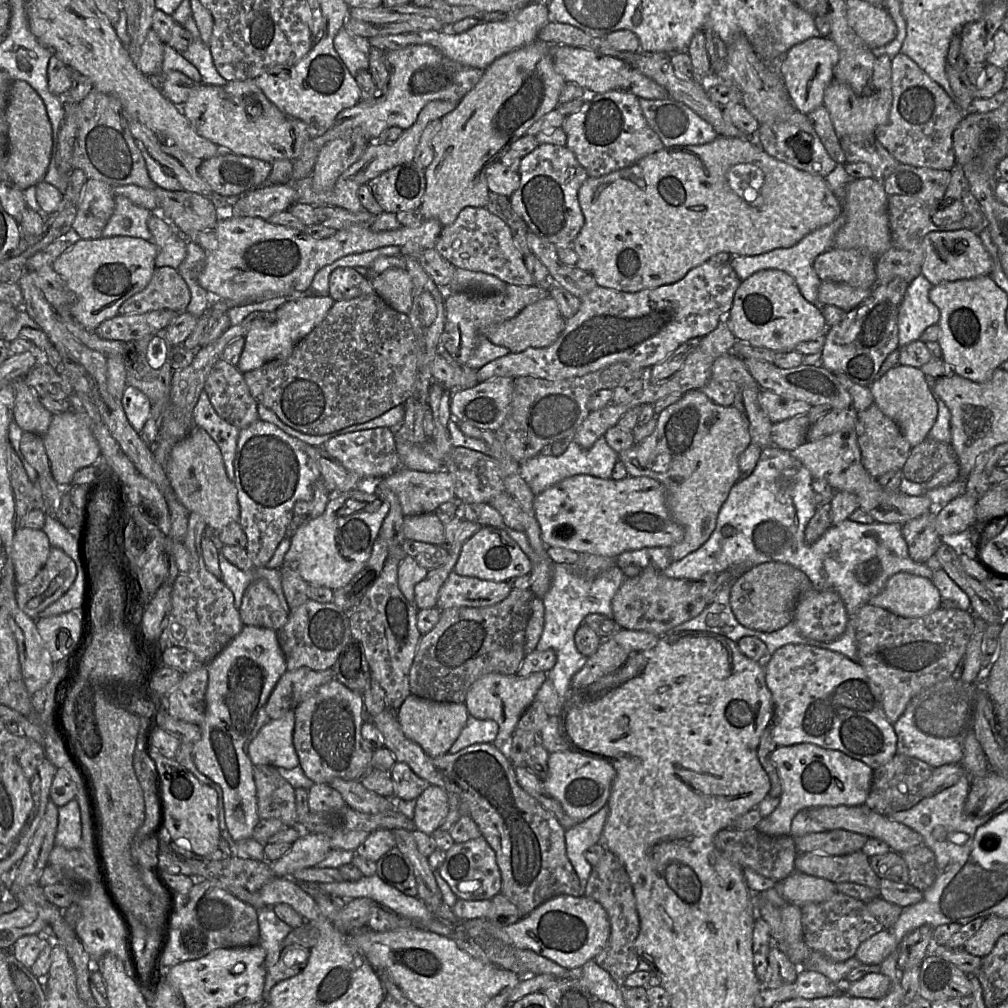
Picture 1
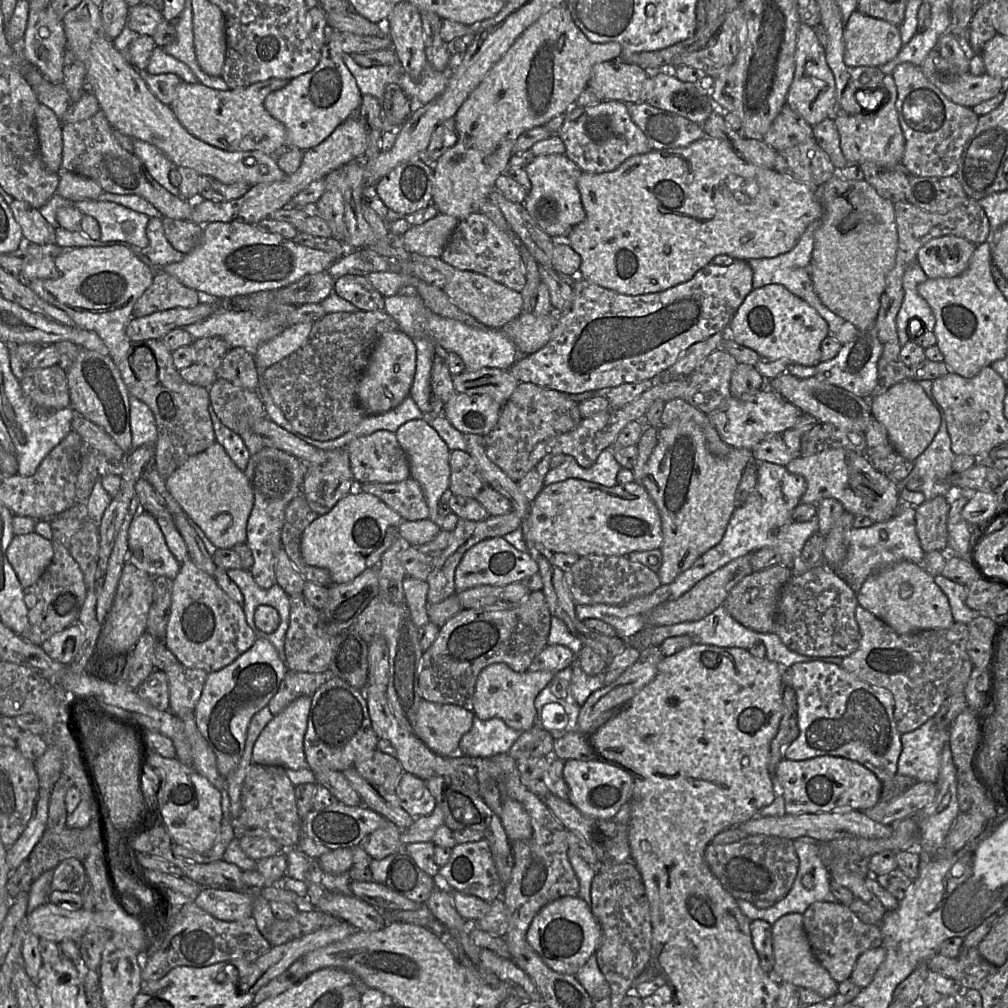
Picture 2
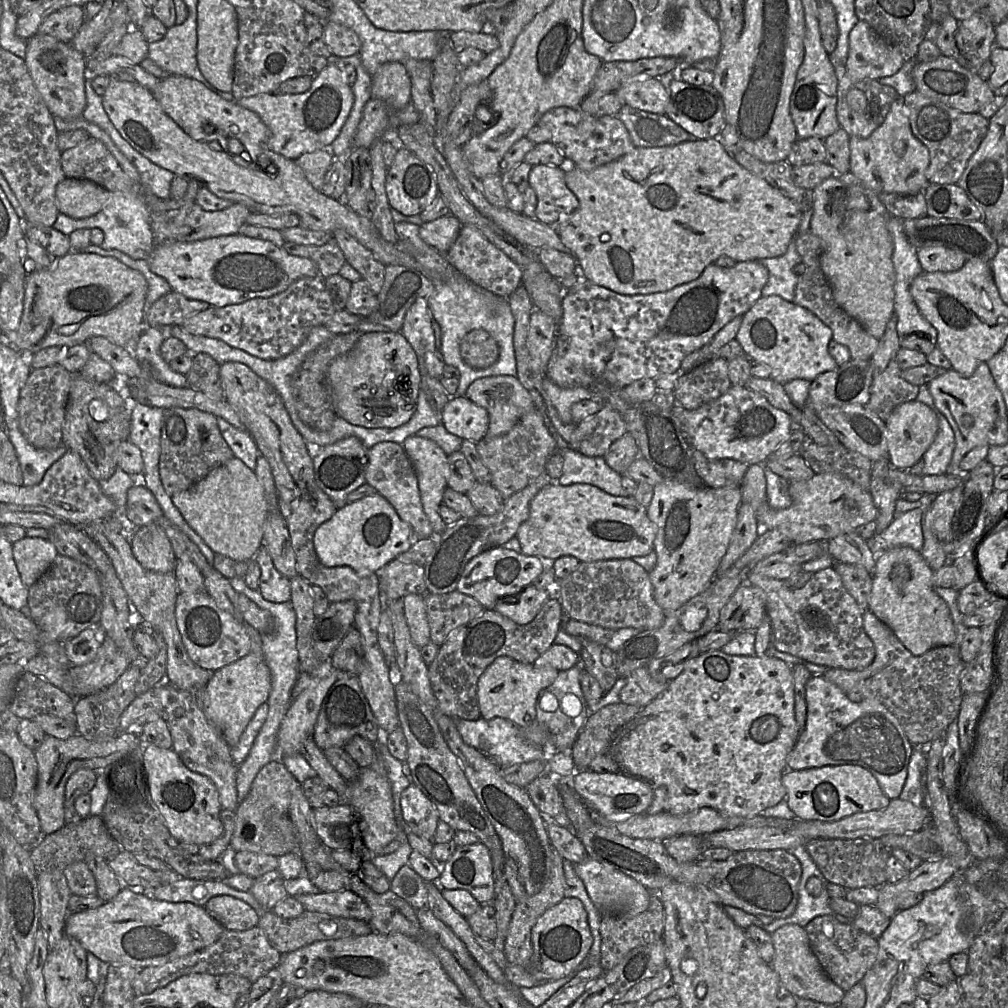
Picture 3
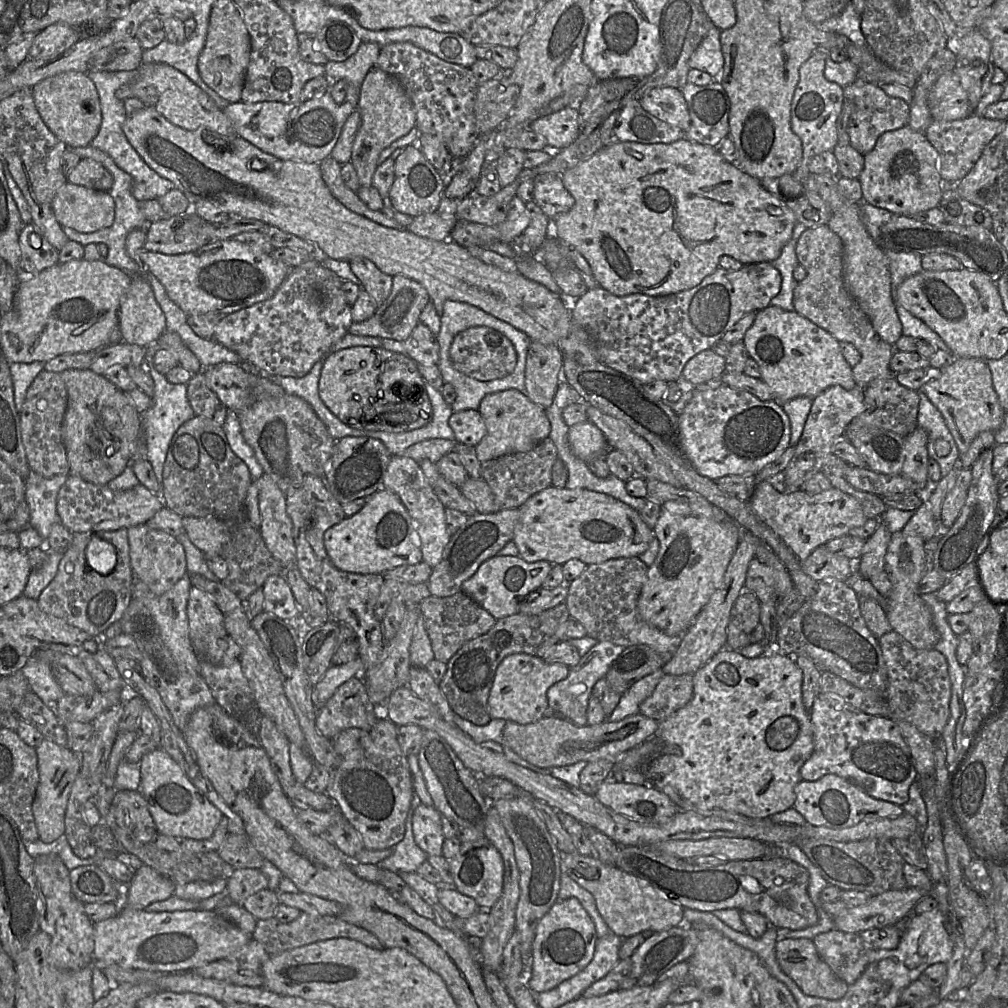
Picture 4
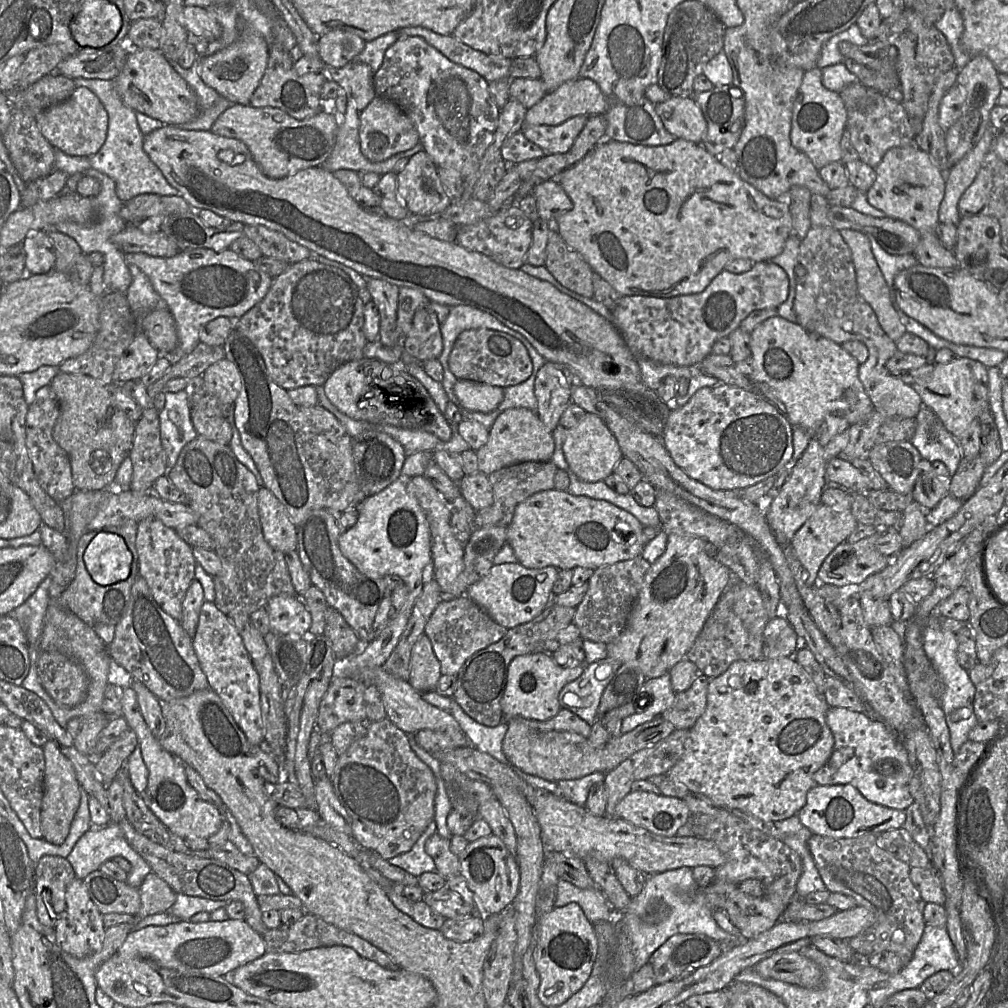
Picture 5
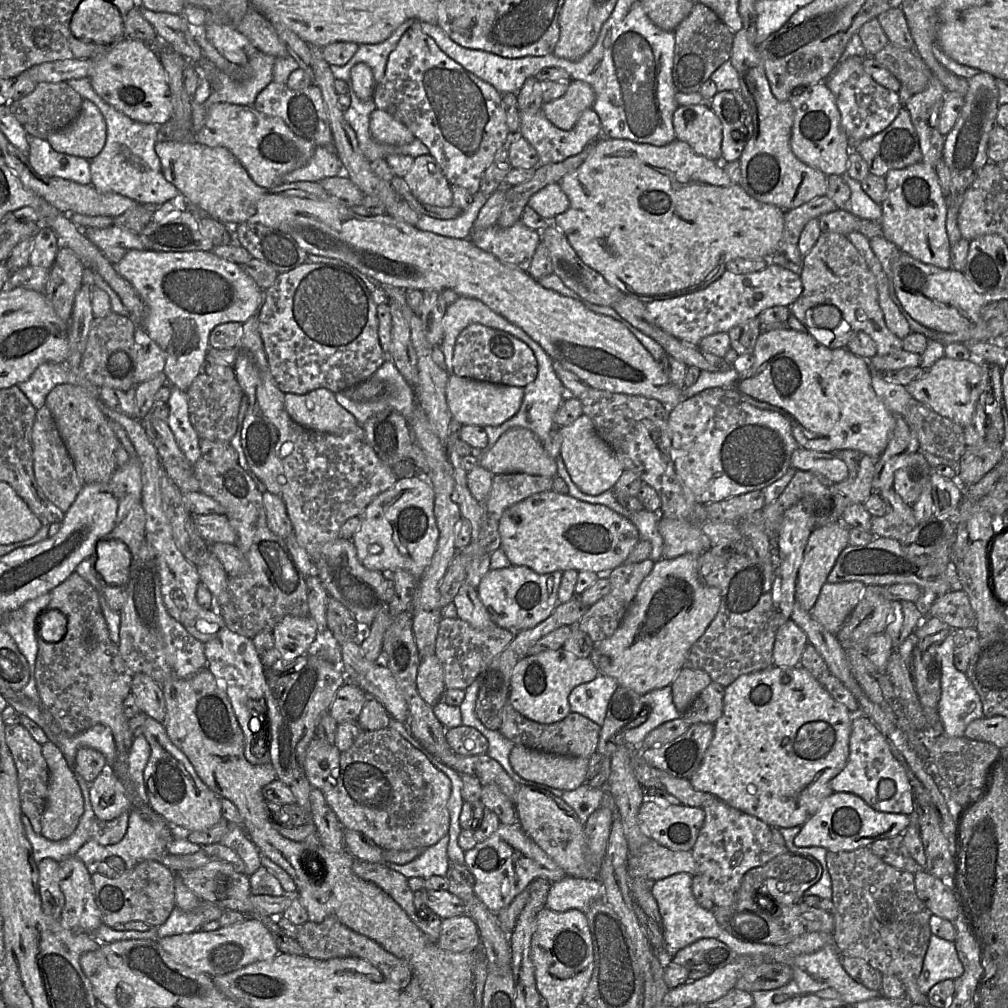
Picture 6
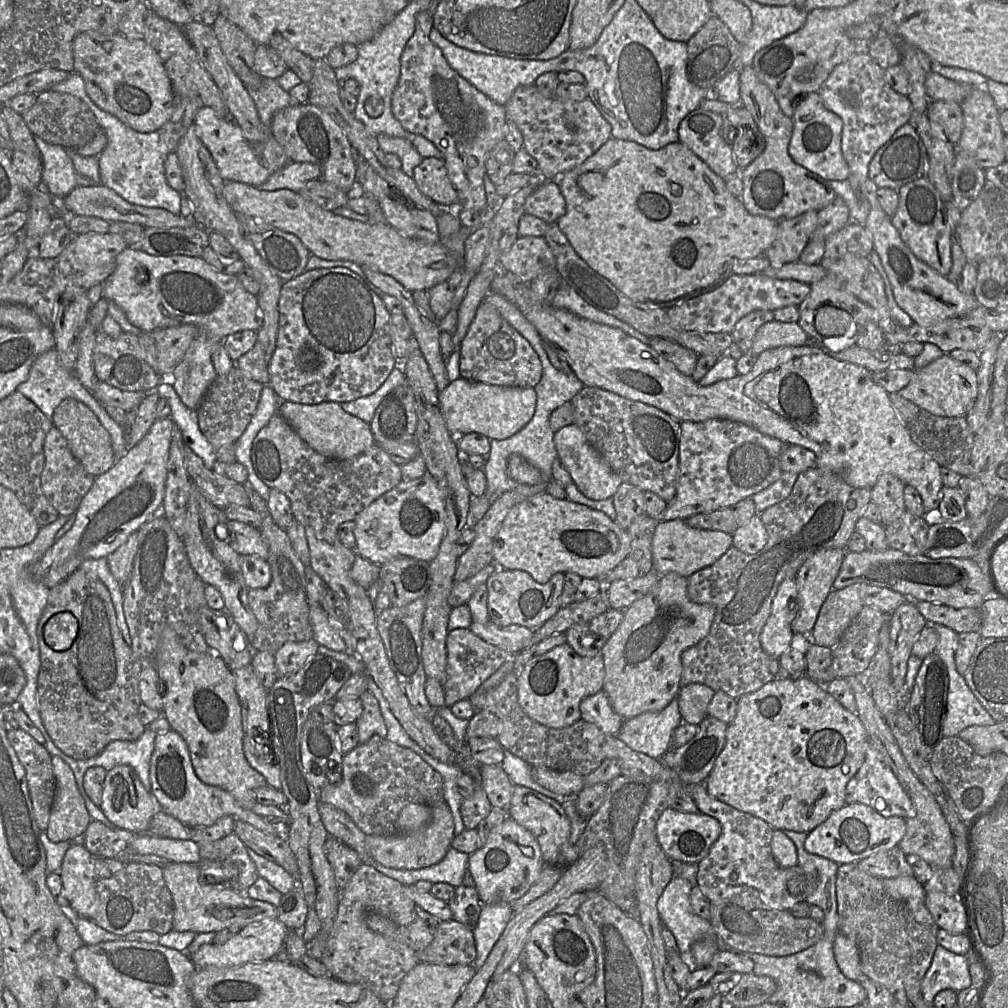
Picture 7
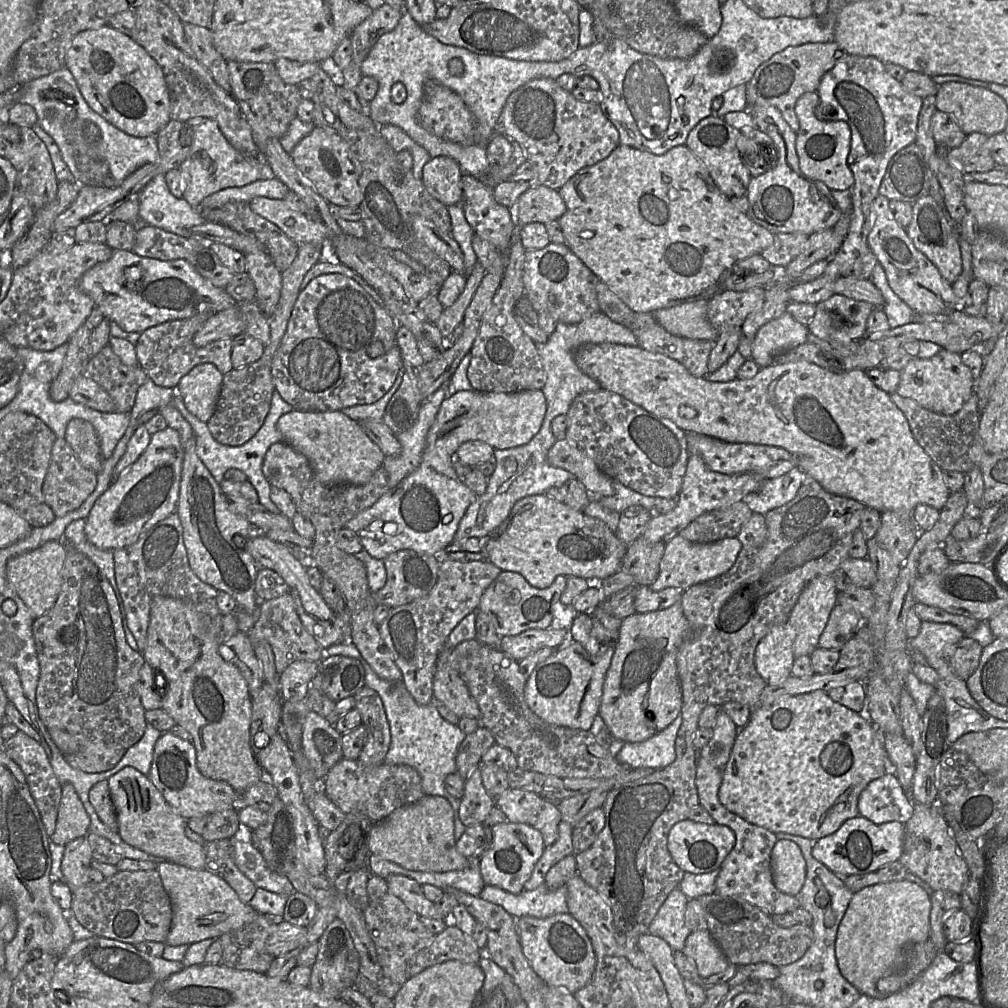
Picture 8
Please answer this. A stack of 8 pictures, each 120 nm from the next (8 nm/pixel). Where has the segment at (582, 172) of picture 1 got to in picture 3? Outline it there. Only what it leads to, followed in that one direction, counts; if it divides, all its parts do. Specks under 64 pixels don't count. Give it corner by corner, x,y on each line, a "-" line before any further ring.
532,166
528,183
537,198
535,218
545,225
555,228
562,218
568,217
579,207
577,197
566,185
563,167

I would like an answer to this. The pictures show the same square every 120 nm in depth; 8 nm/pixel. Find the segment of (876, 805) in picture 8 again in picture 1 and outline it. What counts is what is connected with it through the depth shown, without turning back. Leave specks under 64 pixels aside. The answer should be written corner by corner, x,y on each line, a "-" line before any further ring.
786,644
769,655
764,662
767,686
772,694
774,712
772,717
772,738
777,746
789,746
798,743
812,743
825,749
837,750
862,761
872,769
888,763
897,753
897,734
893,724
887,719
882,705
881,689
865,673
858,662
853,662
841,653
809,644

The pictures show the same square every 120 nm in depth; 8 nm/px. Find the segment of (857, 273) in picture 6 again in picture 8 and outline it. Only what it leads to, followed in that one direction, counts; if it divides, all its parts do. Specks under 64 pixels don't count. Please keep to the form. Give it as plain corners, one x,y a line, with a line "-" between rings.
835,293
816,304
816,313
807,326
810,333
826,341
850,343
867,336
866,325
875,307

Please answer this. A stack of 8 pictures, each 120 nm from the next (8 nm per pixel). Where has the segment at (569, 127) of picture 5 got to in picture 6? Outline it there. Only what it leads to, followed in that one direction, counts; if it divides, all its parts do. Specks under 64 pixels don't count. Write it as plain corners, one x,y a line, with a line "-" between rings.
588,108
584,110
575,126
571,130
561,130
554,126
541,109
537,111
519,111
519,135
526,139
539,156
539,165
562,162
577,155
589,144
593,144
602,137
601,122
597,113

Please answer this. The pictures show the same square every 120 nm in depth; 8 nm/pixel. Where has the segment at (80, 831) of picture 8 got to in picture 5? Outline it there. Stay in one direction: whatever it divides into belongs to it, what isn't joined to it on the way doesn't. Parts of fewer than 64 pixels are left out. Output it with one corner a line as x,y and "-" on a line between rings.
51,740
43,745
44,753
44,793
41,805
42,838
50,844
62,844
69,833
71,823
80,805
81,786
73,765

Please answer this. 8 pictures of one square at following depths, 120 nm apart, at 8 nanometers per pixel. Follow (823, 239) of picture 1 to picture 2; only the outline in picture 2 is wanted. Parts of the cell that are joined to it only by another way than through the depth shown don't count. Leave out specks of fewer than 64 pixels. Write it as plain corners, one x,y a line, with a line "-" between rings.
821,220
811,223
789,252
773,258
748,260
753,269
754,289
769,284
781,284
803,299
810,290
810,285
813,285
807,266
812,258
814,233
820,224

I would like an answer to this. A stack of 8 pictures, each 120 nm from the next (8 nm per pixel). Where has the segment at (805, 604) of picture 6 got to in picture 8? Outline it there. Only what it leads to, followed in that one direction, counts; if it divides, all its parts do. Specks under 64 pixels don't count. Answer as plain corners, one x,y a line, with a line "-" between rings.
833,575
815,577
802,590
785,624
788,635
793,642
794,657
810,656
818,648
819,638
827,625
831,611
836,605
837,594

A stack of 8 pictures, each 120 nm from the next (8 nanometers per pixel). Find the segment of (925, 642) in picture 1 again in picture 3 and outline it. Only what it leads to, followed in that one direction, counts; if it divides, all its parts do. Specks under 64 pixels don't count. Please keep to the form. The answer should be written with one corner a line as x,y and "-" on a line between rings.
863,611
862,618
864,630
875,647
873,662
861,670
829,668
822,673
823,677
838,686
853,702
879,701
896,716
914,746
927,746
943,735
958,717
964,695
961,674
966,665
960,648
940,646
915,656
871,611

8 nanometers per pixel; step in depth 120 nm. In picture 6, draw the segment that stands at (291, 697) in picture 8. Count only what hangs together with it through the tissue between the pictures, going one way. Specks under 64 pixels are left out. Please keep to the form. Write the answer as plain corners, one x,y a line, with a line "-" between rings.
285,616
273,629
274,646
280,663
291,663
309,650
318,633
310,616

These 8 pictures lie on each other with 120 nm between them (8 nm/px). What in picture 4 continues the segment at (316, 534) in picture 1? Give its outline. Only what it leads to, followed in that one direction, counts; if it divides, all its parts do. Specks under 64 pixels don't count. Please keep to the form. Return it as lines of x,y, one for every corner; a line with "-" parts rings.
383,489
366,498
366,504
356,514
344,518
324,533
326,552
334,566
356,574
382,574
402,565
413,565
423,561
419,535
414,522
400,498
390,490

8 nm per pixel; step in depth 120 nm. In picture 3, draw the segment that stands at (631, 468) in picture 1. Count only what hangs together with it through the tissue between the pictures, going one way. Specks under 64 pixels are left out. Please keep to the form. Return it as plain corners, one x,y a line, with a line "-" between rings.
664,478
653,489
654,494
647,508
647,514
655,525
654,550
657,554
657,562
649,571
649,578
655,601
663,611
669,613
706,590
715,578
737,525
738,509
742,503
741,485
694,488
677,480

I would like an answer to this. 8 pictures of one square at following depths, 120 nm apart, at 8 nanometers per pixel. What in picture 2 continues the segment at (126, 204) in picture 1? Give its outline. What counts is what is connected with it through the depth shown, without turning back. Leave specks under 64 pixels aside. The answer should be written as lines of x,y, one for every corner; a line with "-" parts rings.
83,200
74,205
83,215
97,220
103,242
124,242
141,249
149,246
146,227
151,217
121,204
104,200

